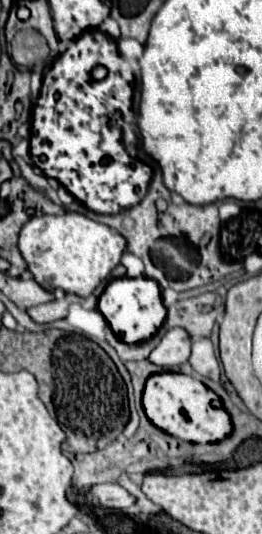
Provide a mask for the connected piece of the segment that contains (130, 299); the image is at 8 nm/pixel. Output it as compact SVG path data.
M139 276L139 278L115 278L110 281L106 280L101 284L105 284L105 289L100 296L96 298L93 293L85 298L89 302L93 302L95 306L87 304L83 306L85 310L93 310L97 308L103 312L103 316L107 318L107 322L111 324L115 336L127 344L137 344L137 342L145 342L149 340L163 324L163 316L165 316L165 308L161 302L161 288L155 280Z

